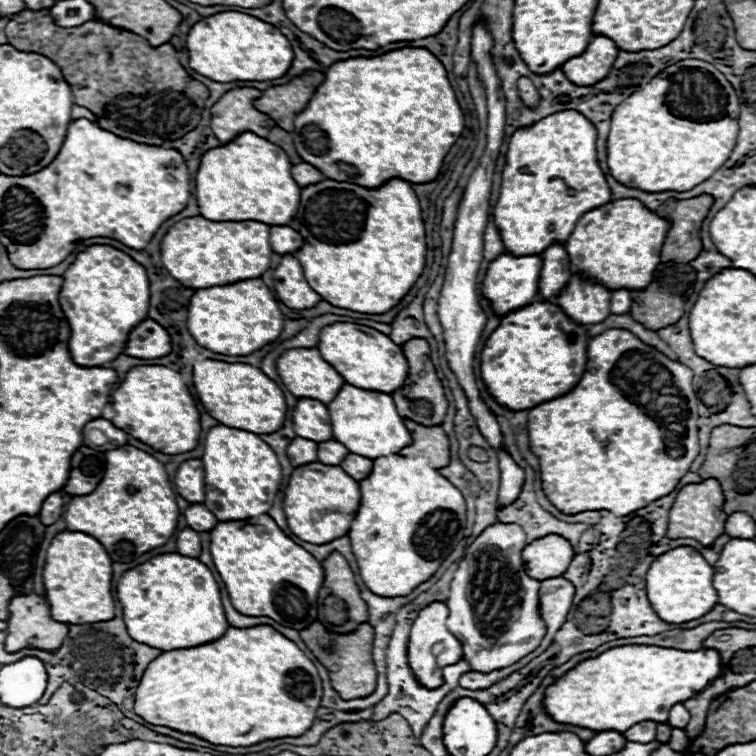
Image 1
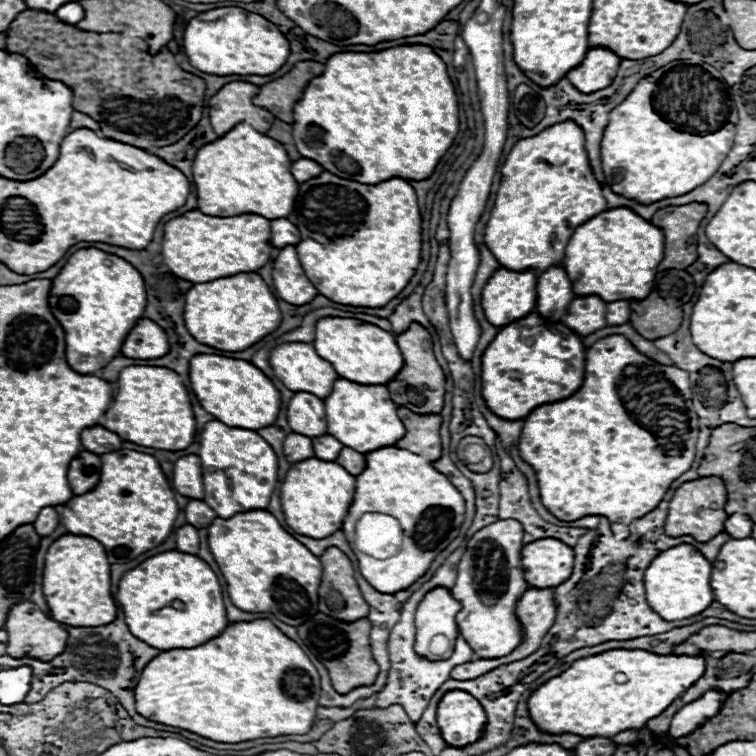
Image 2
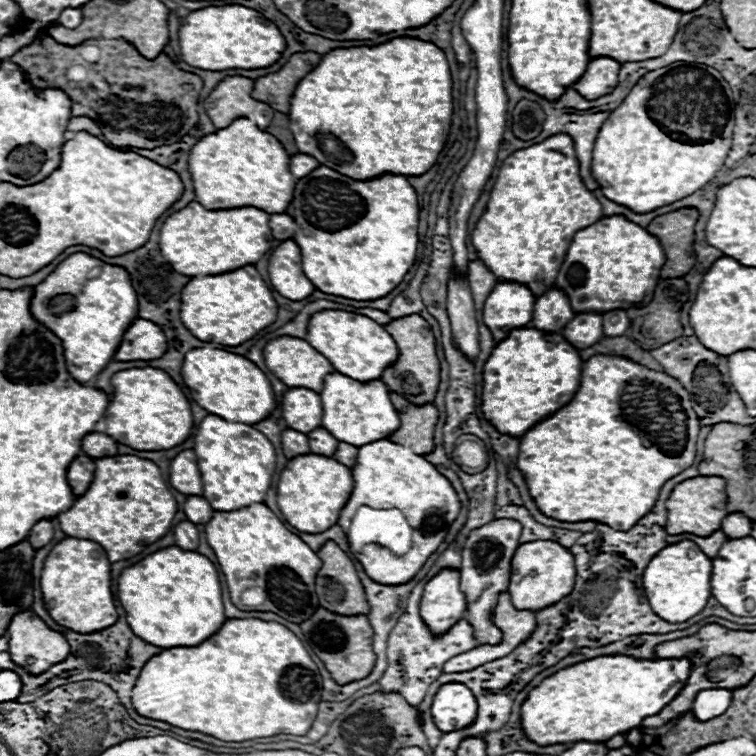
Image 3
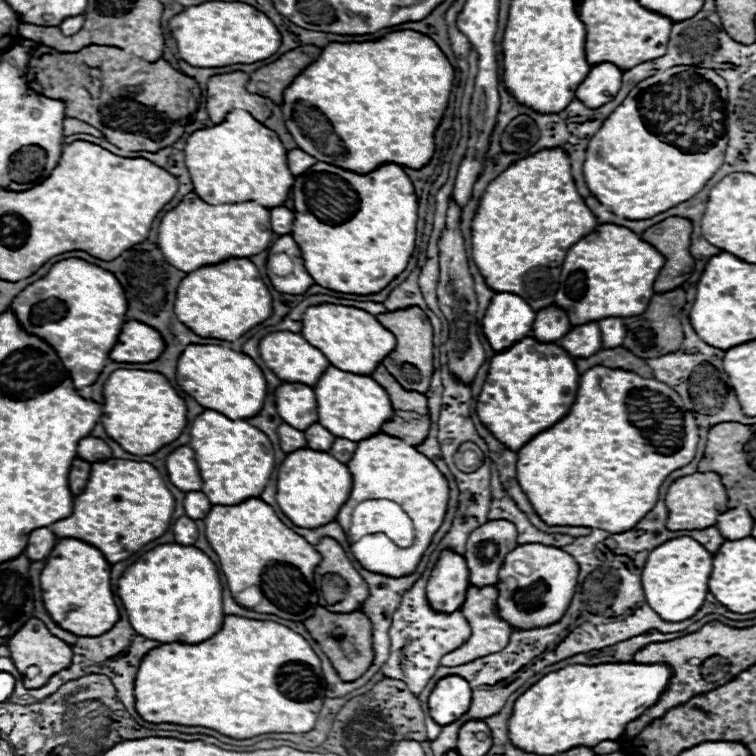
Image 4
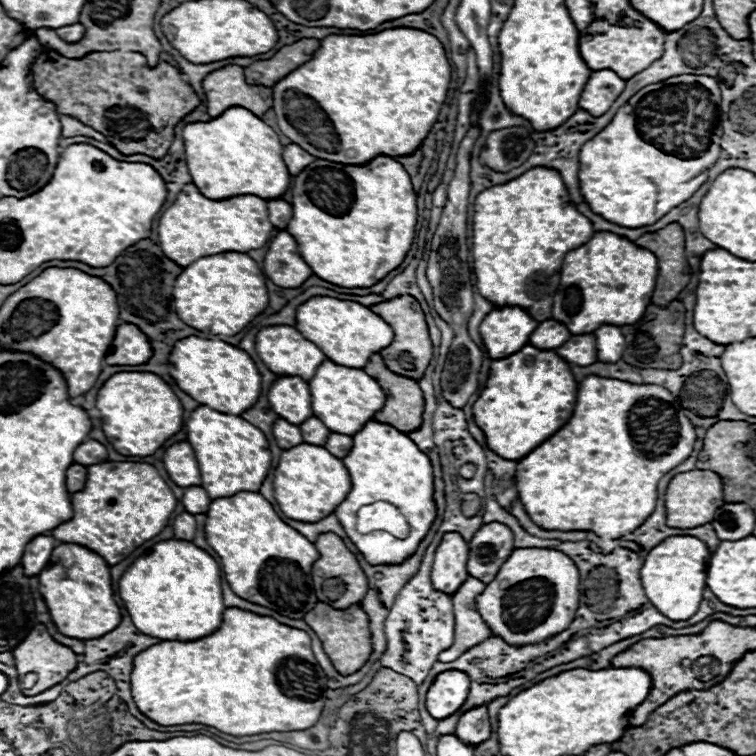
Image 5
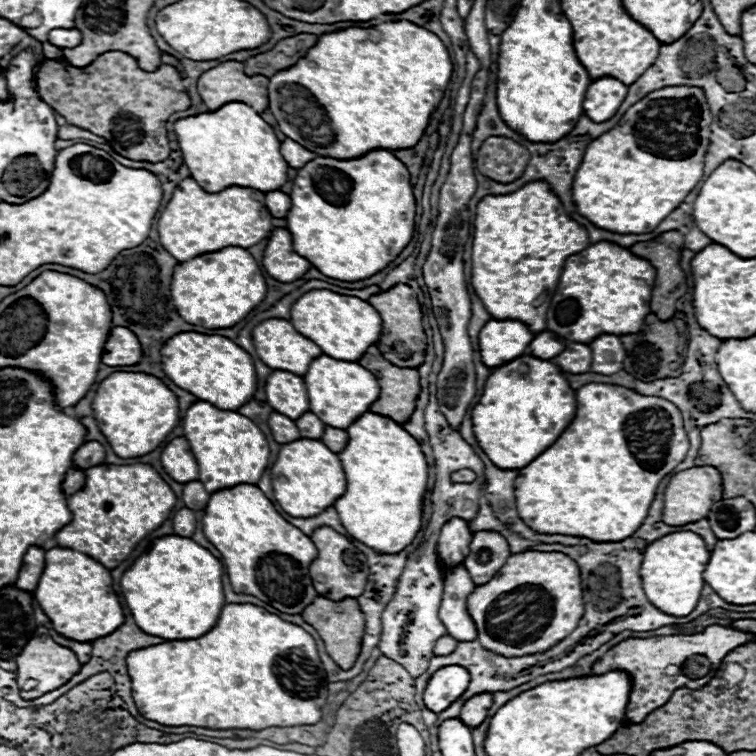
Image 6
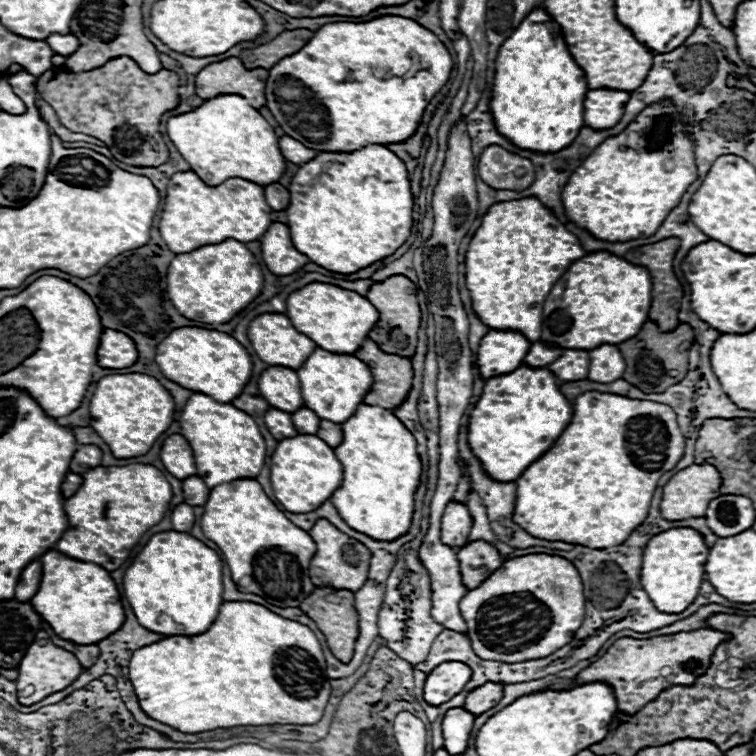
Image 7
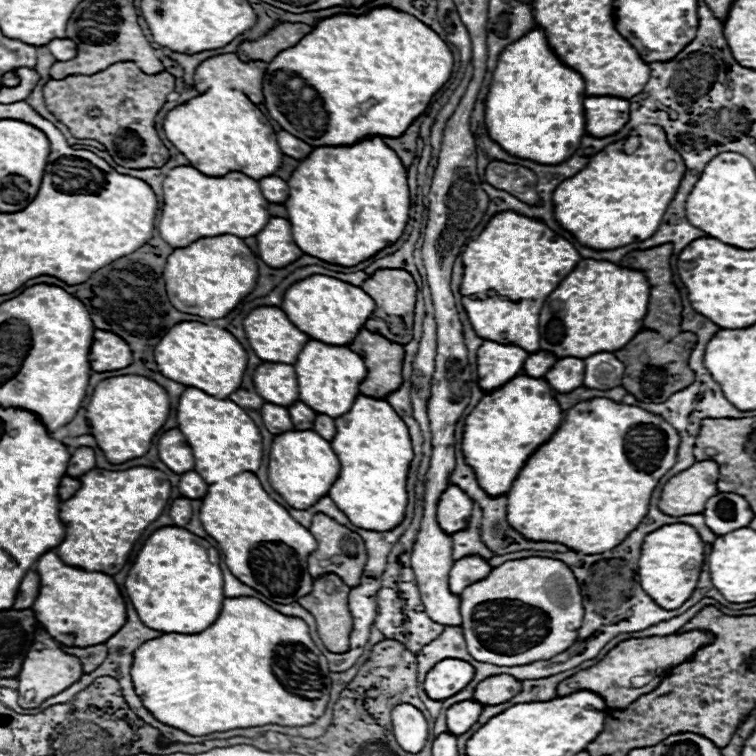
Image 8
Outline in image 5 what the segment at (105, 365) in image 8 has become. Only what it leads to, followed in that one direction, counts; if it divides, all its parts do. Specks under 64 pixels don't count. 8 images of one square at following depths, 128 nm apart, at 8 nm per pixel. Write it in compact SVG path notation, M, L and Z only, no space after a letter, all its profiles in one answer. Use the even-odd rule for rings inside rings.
M122 324L116 330L116 340L112 340L112 348L106 356L106 364L144 364L152 358L152 344L148 344L148 336L140 332L134 324Z

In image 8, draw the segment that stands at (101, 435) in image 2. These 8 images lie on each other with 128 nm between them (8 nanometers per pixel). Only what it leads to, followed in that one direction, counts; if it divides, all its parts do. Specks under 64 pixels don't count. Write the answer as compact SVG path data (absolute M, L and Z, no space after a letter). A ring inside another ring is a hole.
M82 446L76 448L68 460L68 476L72 478L80 478L82 474L86 474L88 470L92 470L96 466L96 454L92 448Z

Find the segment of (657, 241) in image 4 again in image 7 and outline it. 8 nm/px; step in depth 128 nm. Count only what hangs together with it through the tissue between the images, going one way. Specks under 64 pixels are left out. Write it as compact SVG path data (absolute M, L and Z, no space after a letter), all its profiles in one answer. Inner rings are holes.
M664 238L662 242L654 242L654 244L644 244L644 246L636 246L632 248L628 254L624 254L624 258L632 264L640 264L640 266L646 266L650 270L650 276L652 276L652 306L650 306L650 312L648 312L648 318L656 322L656 326L662 330L662 332L670 332L678 326L678 310L680 310L680 298L682 298L682 286L674 274L674 268L672 268L672 260L674 260L674 254L680 246L680 240L678 238Z

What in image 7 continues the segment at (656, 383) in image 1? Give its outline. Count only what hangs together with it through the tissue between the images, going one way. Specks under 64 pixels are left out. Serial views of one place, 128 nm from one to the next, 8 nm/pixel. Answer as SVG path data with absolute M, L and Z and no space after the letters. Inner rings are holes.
M584 392L572 402L572 420L554 446L530 464L516 480L514 520L528 534L542 540L562 540L590 548L622 544L648 516L650 500L660 476L684 456L684 436L676 412L660 402L634 400L608 392Z

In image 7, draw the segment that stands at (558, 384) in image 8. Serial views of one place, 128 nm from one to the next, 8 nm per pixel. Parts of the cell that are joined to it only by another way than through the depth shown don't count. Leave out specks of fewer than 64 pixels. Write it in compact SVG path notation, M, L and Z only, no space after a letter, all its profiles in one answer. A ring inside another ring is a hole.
M564 350L560 360L554 360L550 370L560 382L574 382L584 380L588 376L590 356L586 350Z

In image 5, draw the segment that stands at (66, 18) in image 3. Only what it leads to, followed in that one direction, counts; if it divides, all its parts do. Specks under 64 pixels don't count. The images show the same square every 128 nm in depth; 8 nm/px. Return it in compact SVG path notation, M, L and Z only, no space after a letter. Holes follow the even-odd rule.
M82 24L62 26L62 28L56 28L56 34L66 42L78 42L84 36L84 26Z

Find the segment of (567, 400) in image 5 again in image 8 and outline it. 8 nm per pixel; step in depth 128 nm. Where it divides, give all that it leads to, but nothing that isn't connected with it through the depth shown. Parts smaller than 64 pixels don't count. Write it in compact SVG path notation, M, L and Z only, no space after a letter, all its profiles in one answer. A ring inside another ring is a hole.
M514 376L504 386L486 392L478 406L470 412L464 424L462 452L466 464L476 472L478 484L490 494L506 494L516 480L520 468L526 464L534 450L552 438L564 420L564 410L554 398L552 388L544 378L532 380L530 376Z

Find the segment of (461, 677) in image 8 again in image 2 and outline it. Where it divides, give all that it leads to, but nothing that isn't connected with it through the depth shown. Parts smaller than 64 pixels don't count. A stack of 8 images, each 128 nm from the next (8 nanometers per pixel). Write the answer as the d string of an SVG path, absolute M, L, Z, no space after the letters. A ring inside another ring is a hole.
M452 690L440 700L436 718L446 744L458 748L480 740L484 724L488 722L480 702L462 690Z

